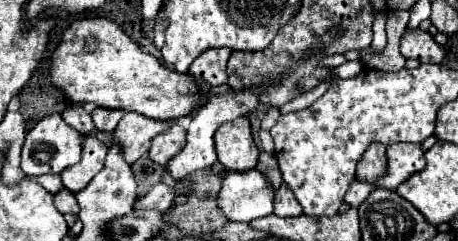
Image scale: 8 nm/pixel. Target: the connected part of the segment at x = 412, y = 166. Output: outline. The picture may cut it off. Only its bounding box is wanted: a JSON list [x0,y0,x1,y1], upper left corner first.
[380,143,426,191]

